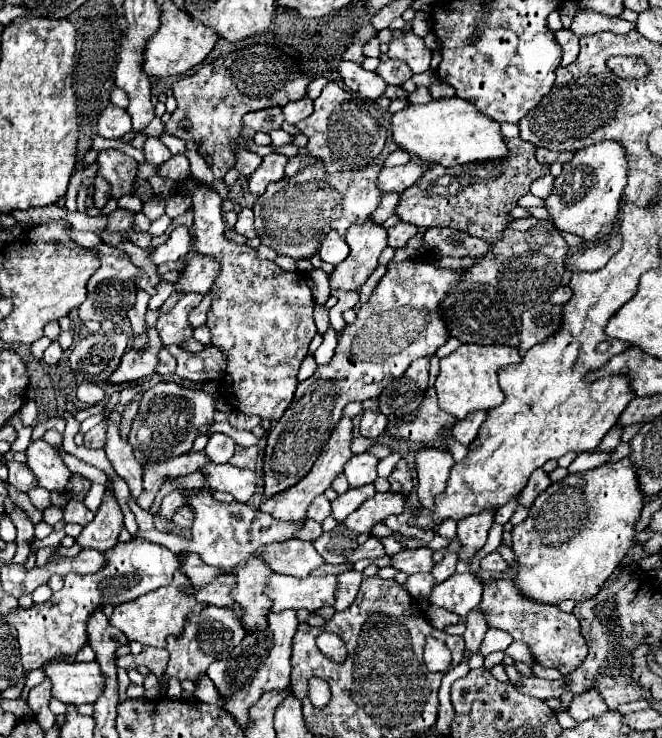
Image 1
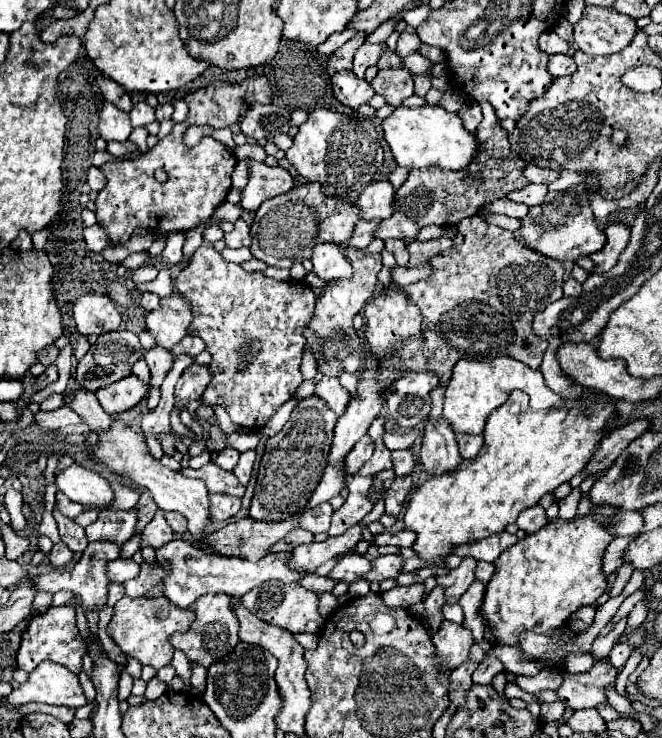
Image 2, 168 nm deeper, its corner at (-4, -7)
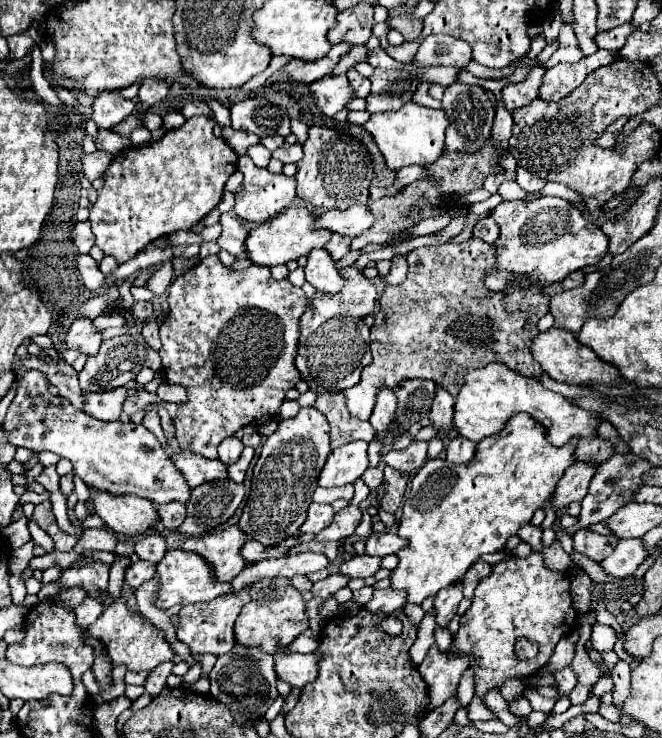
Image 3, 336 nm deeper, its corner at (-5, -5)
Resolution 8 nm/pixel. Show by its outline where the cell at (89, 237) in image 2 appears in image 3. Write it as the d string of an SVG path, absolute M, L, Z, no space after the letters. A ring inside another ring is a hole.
M78 222L74 228L74 244L80 250L80 254L88 254L90 248L94 246L94 234L90 222Z

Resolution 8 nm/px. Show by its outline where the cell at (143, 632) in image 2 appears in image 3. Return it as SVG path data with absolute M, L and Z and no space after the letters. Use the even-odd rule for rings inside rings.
M120 598L112 606L108 606L102 616L88 628L92 636L102 640L102 644L108 650L108 656L112 658L114 664L126 664L128 670L152 670L162 662L172 660L174 650L170 642L164 638L164 632L156 628L148 618L144 618L140 612L134 612L128 608L126 600Z

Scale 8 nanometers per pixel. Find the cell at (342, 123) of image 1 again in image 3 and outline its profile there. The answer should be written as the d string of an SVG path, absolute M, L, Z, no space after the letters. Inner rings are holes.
M310 126L308 140L302 144L302 148L304 158L296 164L298 196L308 202L312 210L344 210L352 204L362 204L368 200L368 188L374 178L374 160L370 158L370 152L364 142L350 134L338 132L336 128Z

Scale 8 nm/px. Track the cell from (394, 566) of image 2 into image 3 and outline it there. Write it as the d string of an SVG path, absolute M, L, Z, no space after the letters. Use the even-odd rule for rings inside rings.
M354 556L348 562L342 562L340 566L340 574L348 574L352 578L368 578L374 576L382 566L380 566L382 558L378 556Z

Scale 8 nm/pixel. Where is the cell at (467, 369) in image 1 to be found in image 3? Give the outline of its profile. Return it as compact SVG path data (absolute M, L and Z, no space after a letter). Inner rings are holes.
M492 362L484 368L468 368L464 372L464 386L460 388L454 404L454 426L460 436L480 442L482 438L500 432L506 420L516 412L528 412L540 424L544 424L550 444L556 446L566 444L572 436L594 436L600 418L596 412L584 412L584 408L570 404L564 396L546 390L538 378L522 376L506 364Z

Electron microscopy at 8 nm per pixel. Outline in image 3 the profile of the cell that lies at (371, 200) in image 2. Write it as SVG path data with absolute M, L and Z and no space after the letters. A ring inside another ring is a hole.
M368 202L366 204L354 204L348 210L328 210L322 214L316 222L316 228L326 228L330 232L338 232L344 236L360 236L376 222L376 216L372 214Z

